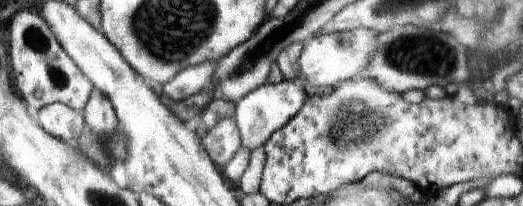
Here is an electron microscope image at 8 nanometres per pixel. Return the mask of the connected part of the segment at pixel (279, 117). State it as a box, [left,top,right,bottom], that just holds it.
[236,80,307,151]

